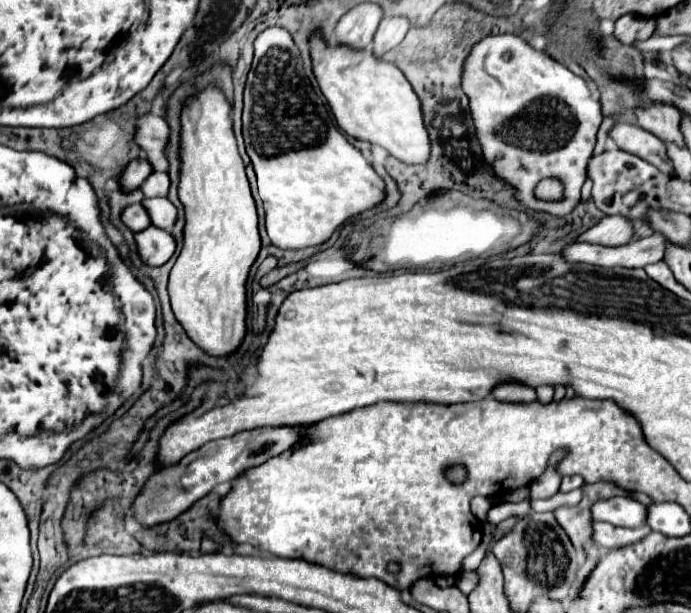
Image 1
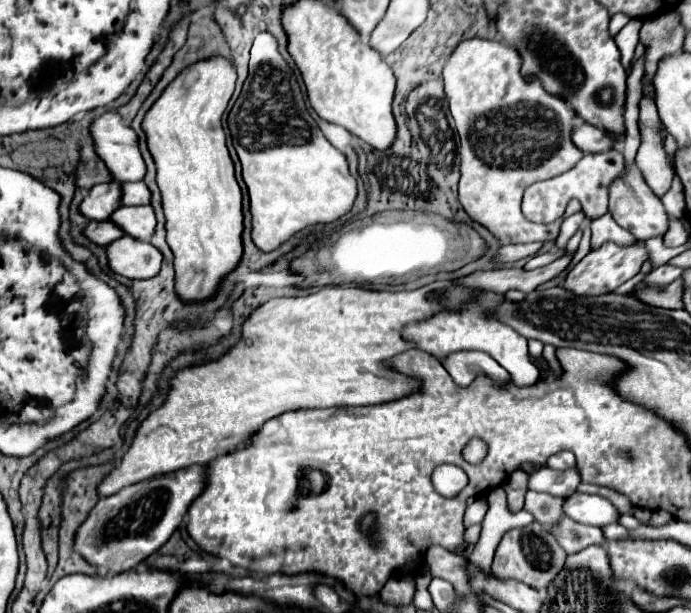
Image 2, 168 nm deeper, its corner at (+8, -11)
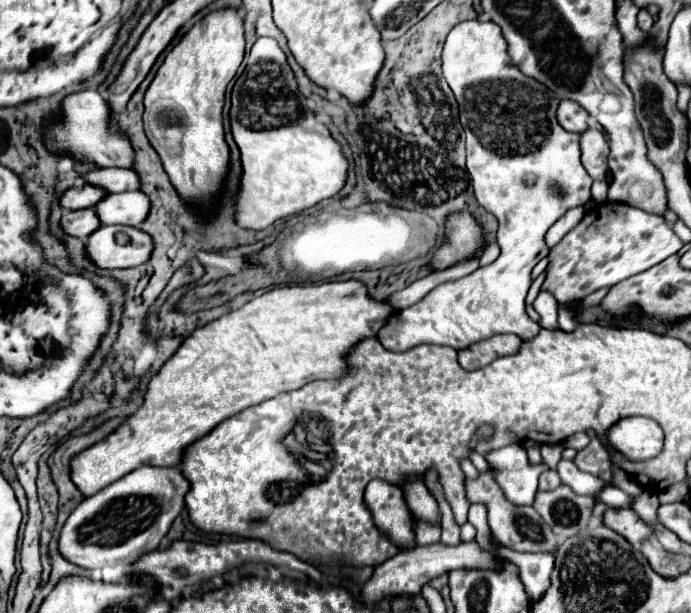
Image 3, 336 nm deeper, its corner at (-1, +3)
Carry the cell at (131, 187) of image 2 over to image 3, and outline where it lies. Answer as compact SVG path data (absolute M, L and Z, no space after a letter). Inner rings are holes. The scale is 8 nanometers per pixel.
M100 168L84 176L86 182L106 188L108 192L140 190L140 176L134 168Z

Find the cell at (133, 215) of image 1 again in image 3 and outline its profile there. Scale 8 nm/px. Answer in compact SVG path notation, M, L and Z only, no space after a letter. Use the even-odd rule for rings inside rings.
M92 208L66 210L66 212L62 214L62 224L64 224L64 230L66 230L68 234L78 236L78 238L84 238L84 240L102 226L98 214L96 214Z

